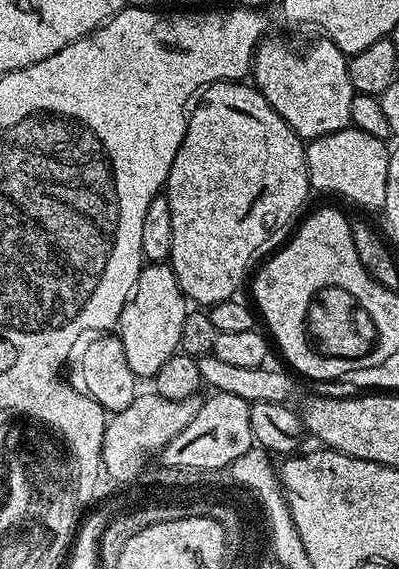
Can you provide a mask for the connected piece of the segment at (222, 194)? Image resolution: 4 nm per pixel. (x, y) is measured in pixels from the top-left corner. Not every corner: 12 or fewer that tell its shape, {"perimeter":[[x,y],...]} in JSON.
{"perimeter":[[210,83],[163,194],[197,305],[238,294],[311,195],[256,86]]}

